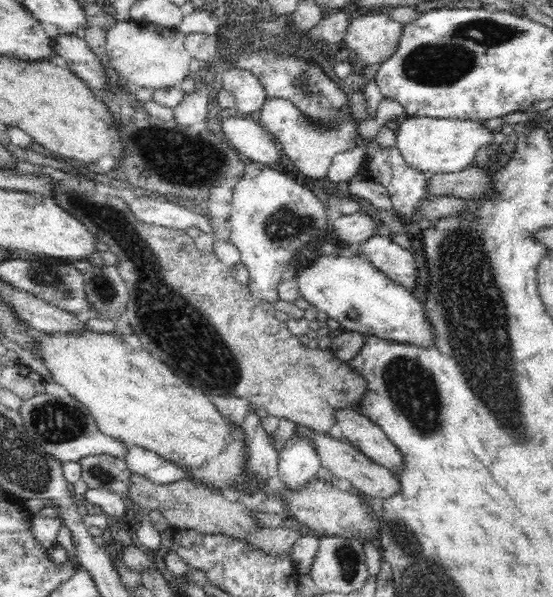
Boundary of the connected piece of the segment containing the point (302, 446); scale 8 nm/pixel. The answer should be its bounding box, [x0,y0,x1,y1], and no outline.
[278,433,323,489]

